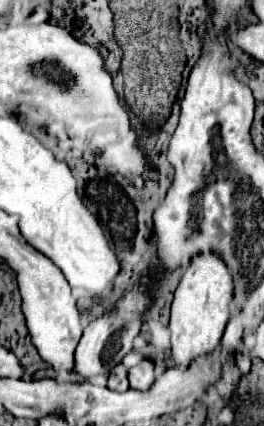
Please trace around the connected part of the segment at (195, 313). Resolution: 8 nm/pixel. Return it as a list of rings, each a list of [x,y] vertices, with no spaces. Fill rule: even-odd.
[[[205,254],[195,256],[191,260],[189,268],[183,272],[181,282],[173,294],[171,320],[169,320],[171,352],[179,368],[187,368],[193,364],[195,358],[207,356],[219,348],[219,340],[223,336],[229,316],[231,294],[233,294],[233,280],[229,276],[229,268],[225,268],[225,262],[221,258]]]

